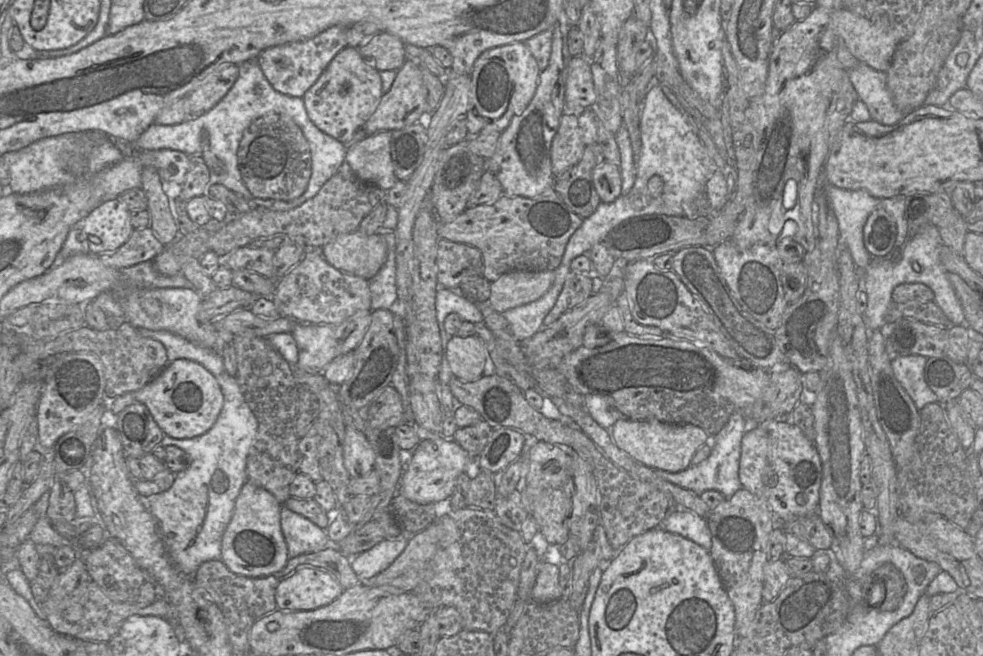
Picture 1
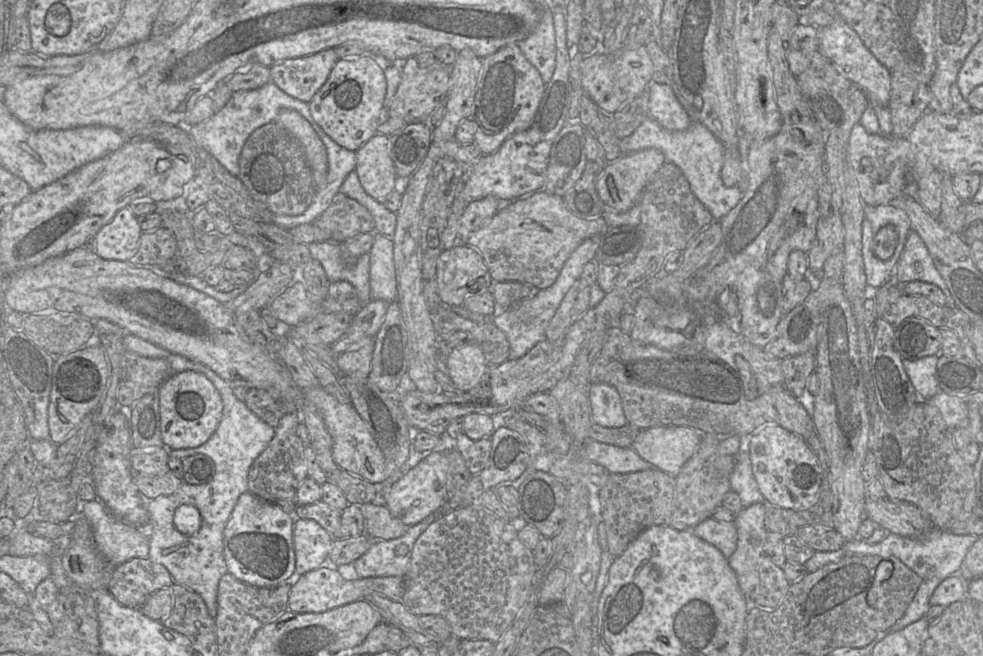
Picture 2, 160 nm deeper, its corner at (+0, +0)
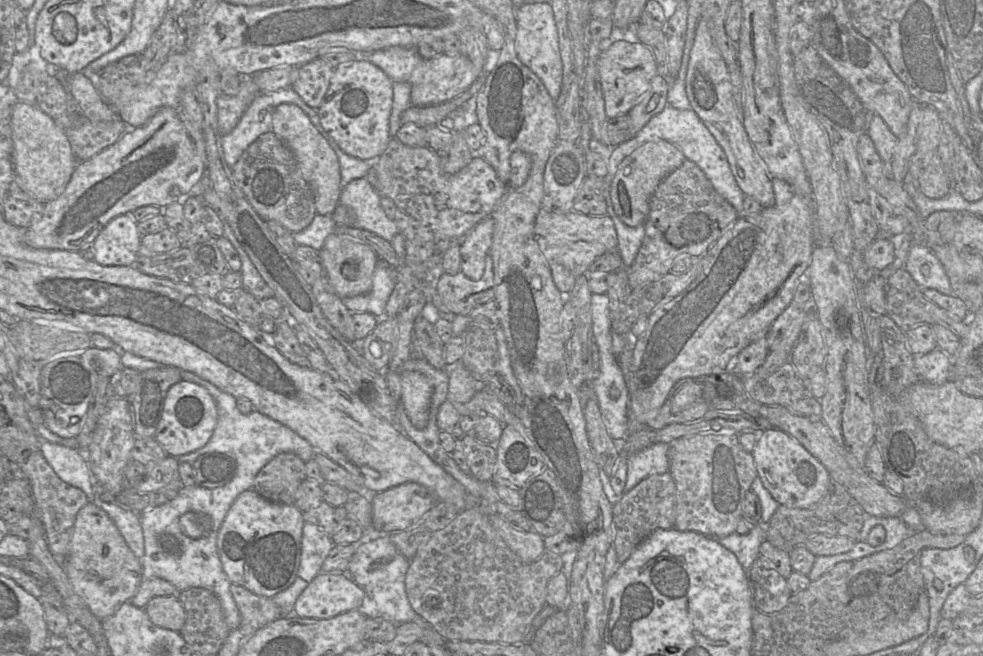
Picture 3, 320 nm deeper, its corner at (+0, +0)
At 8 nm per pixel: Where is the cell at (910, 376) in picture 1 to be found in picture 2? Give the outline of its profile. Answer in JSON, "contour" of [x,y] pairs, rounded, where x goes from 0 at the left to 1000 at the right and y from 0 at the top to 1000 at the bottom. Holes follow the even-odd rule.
{"contour":[[[953,541],[934,549],[918,547],[921,567],[937,610],[943,611],[956,598],[952,578],[953,552]]]}

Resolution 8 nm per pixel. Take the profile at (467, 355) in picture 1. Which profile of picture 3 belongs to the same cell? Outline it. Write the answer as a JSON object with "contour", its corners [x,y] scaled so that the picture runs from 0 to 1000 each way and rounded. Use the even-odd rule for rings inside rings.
{"contour":[[[469,549],[456,558],[456,611],[461,614],[477,613],[489,593],[490,576],[477,567]]]}

